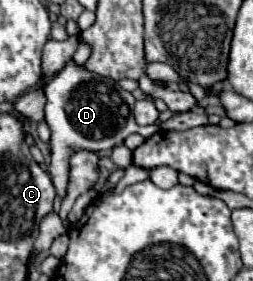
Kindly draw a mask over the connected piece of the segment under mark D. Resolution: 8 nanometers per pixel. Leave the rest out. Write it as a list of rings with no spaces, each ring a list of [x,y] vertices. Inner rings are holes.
[[[69,59],[65,67],[45,83],[45,95],[47,95],[45,121],[51,129],[49,173],[55,191],[61,199],[65,199],[65,189],[69,187],[69,157],[73,157],[77,149],[105,151],[113,149],[115,145],[121,145],[123,139],[131,133],[151,137],[153,133],[159,131],[159,127],[155,125],[141,127],[135,123],[133,119],[135,97],[129,91],[121,89],[119,83],[113,79],[87,71],[73,59]]]

